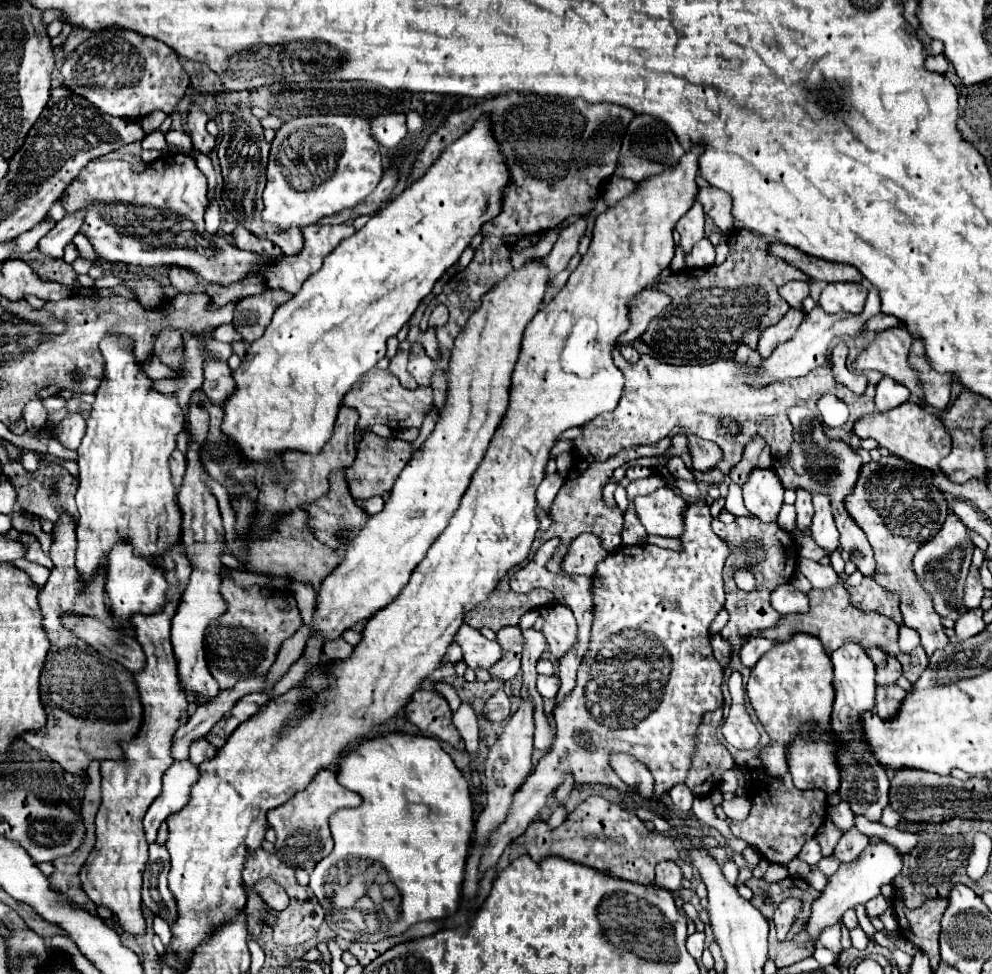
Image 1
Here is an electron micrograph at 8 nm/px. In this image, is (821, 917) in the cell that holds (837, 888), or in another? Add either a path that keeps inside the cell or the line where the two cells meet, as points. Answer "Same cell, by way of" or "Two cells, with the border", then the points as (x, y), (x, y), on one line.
Same cell, by way of (830, 901)

